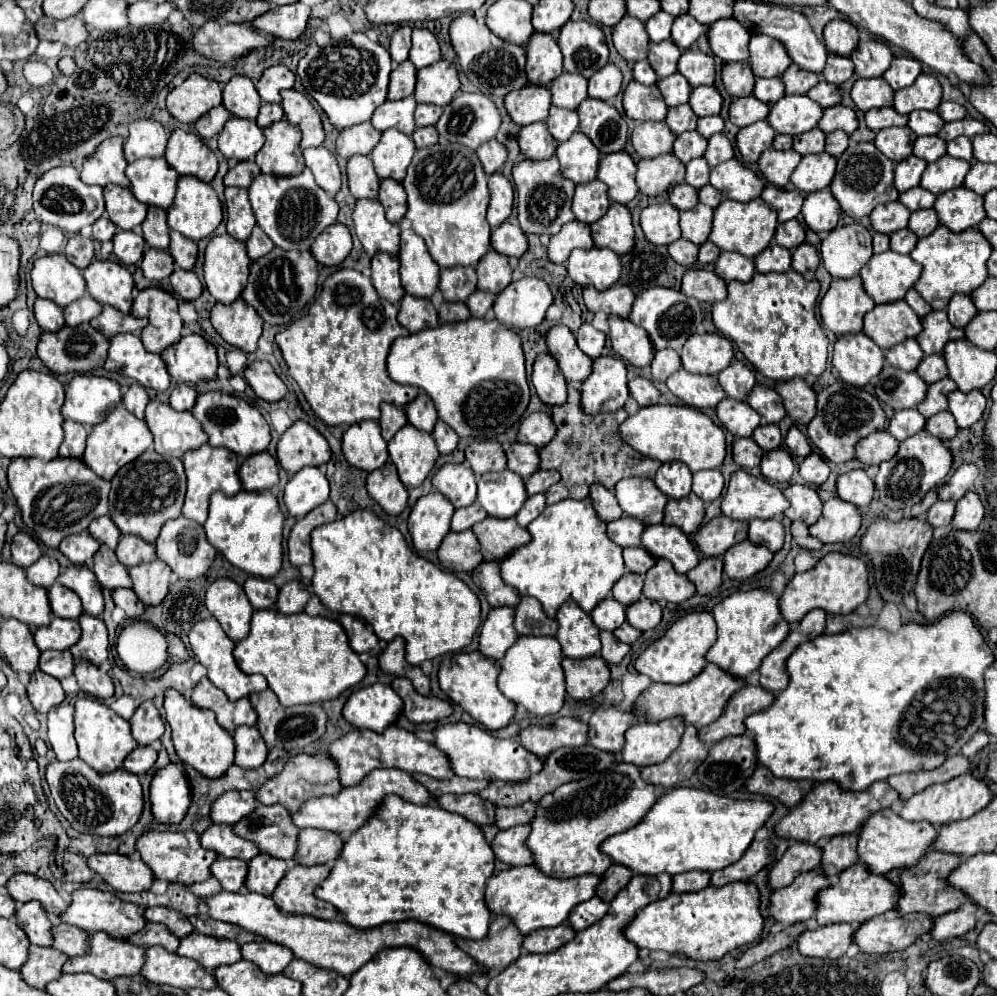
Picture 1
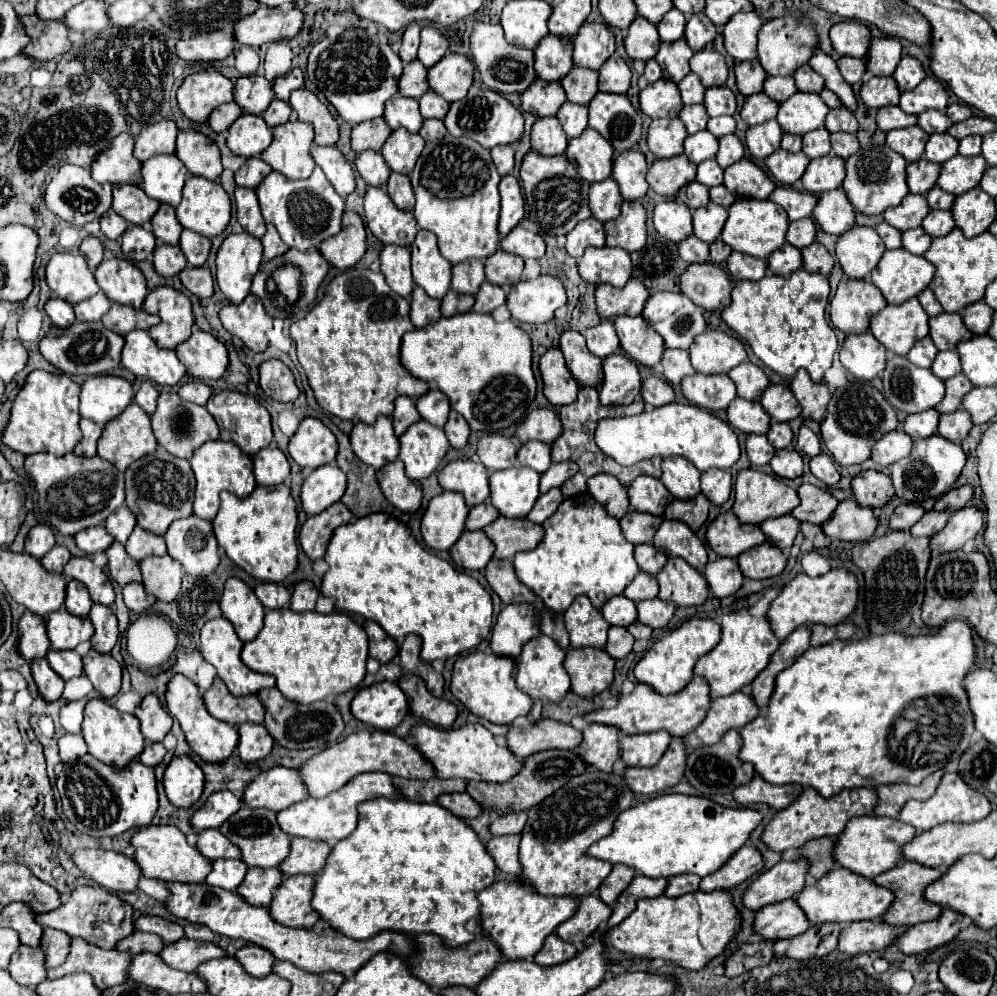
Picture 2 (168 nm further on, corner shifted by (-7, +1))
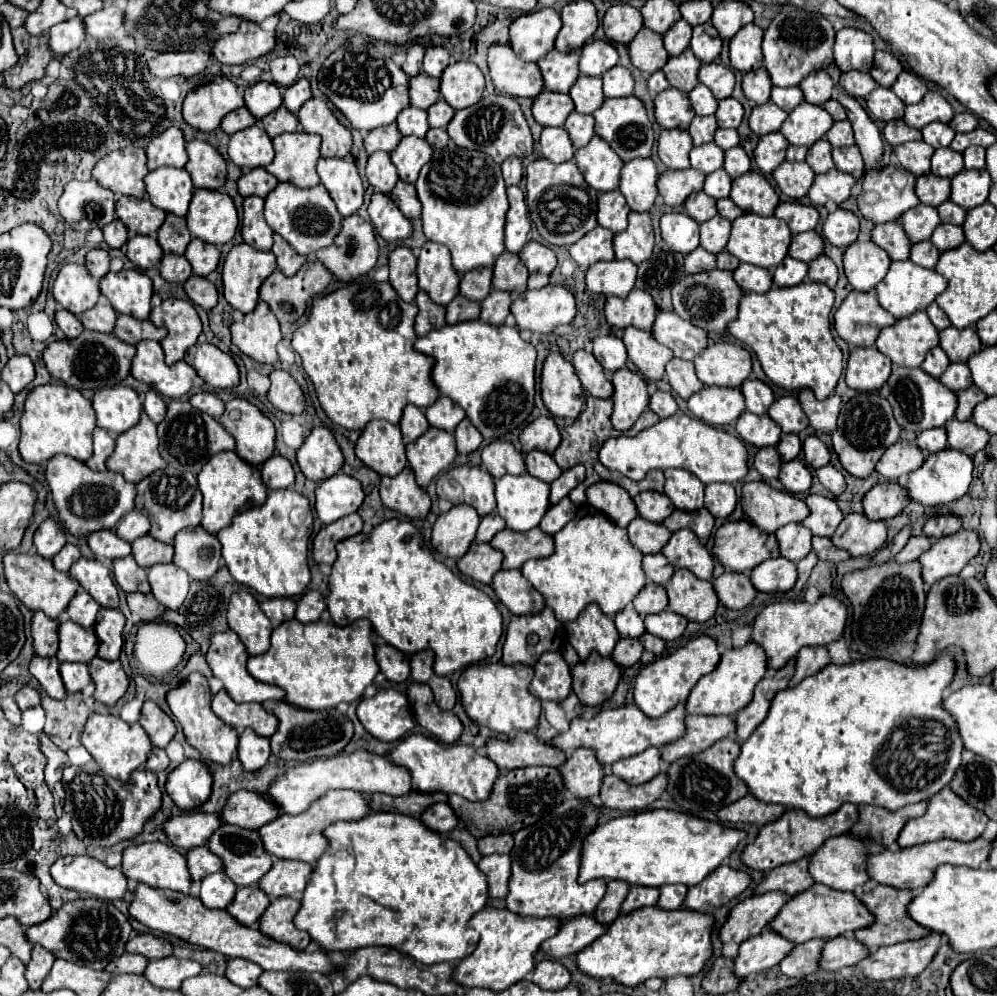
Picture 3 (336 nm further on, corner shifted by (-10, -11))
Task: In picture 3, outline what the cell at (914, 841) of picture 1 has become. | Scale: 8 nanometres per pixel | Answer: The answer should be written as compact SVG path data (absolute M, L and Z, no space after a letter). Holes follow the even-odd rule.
M848 836L828 838L818 850L810 854L808 872L814 882L834 890L854 890L868 882L866 856L872 848L848 840Z

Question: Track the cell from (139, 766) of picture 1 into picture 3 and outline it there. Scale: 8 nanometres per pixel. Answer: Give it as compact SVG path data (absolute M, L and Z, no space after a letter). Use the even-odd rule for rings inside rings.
M152 748L150 756L148 756L148 762L146 762L146 768L150 772L162 772L168 768L168 756L162 748Z

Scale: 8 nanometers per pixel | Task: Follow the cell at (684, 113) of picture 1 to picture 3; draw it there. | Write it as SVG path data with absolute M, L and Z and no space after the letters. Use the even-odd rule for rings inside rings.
M694 116L688 132L694 140L694 146L702 146L706 142L714 140L714 132L718 130L716 116Z

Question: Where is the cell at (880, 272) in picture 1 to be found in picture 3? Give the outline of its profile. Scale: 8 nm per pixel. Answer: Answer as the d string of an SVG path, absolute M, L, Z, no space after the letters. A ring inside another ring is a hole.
M906 260L906 262L892 262L888 274L876 286L876 296L878 302L890 314L894 314L894 318L906 318L918 310L926 310L944 290L946 290L944 276L940 276L936 270L926 270L922 266L916 266L912 260Z

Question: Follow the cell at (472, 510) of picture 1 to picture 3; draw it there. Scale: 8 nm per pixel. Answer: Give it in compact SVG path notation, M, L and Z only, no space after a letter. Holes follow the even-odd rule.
M492 512L492 514L488 514L488 516L484 516L480 520L476 542L490 542L494 538L494 534L500 532L500 530L504 530L504 528L506 528L506 524L500 518L500 514L498 512Z

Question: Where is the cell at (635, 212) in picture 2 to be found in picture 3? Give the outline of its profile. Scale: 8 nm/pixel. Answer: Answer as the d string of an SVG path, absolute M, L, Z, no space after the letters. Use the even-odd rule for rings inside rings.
M630 212L628 228L614 236L616 258L628 258L634 264L640 264L652 256L654 248L654 230L648 212Z

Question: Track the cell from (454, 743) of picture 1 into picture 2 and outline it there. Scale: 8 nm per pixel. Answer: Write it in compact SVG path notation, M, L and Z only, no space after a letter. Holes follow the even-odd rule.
M421 724L411 730L411 736L417 750L421 750L421 754L433 764L437 776L441 778L505 782L521 770L521 760L507 746L499 746L495 742L495 736L481 724L467 724L457 730L443 730L439 726Z

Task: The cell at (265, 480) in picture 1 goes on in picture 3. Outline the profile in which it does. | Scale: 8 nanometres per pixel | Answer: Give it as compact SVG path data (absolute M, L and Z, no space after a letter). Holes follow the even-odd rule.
M274 454L270 460L264 462L262 478L264 478L264 484L268 486L268 490L292 488L294 486L294 468L284 456Z

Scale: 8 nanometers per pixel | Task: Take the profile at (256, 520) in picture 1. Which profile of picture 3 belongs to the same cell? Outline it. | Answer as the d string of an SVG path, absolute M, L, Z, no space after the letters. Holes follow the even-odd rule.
M288 488L288 490L270 492L268 500L260 508L240 512L238 516L234 516L232 524L220 530L216 536L222 544L222 558L236 582L246 584L254 588L258 594L264 594L268 598L292 598L302 594L310 582L308 540L312 536L312 530L314 530L314 516L308 498Z

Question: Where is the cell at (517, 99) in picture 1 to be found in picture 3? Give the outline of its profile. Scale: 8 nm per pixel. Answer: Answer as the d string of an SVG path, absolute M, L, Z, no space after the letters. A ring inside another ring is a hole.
M550 90L540 92L532 106L532 114L542 126L562 126L572 110L574 104L568 94L556 94Z

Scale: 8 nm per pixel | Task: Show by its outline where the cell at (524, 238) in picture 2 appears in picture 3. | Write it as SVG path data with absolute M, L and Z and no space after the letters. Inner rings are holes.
M528 242L528 248L524 248L524 252L520 252L520 260L524 260L524 264L528 266L528 270L540 272L540 274L552 274L552 270L556 268L556 254L554 250L550 250L548 246L540 244L540 242Z

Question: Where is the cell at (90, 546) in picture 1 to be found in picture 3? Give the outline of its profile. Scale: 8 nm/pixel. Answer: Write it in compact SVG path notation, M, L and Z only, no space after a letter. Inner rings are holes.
M100 530L88 538L88 546L96 556L116 560L130 554L130 544L122 540L114 530Z

